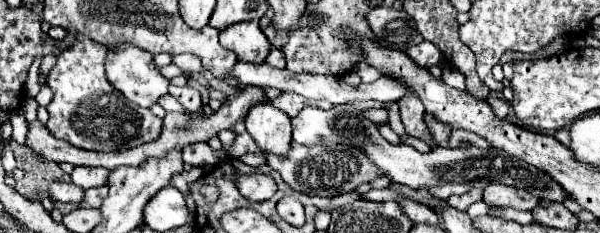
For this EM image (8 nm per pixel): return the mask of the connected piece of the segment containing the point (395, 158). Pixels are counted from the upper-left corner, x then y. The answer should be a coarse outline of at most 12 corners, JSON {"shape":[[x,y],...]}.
{"shape":[[352,105],[304,107],[292,139],[358,145],[412,189],[440,199],[502,183],[564,203],[548,173],[500,149],[390,145]]}

